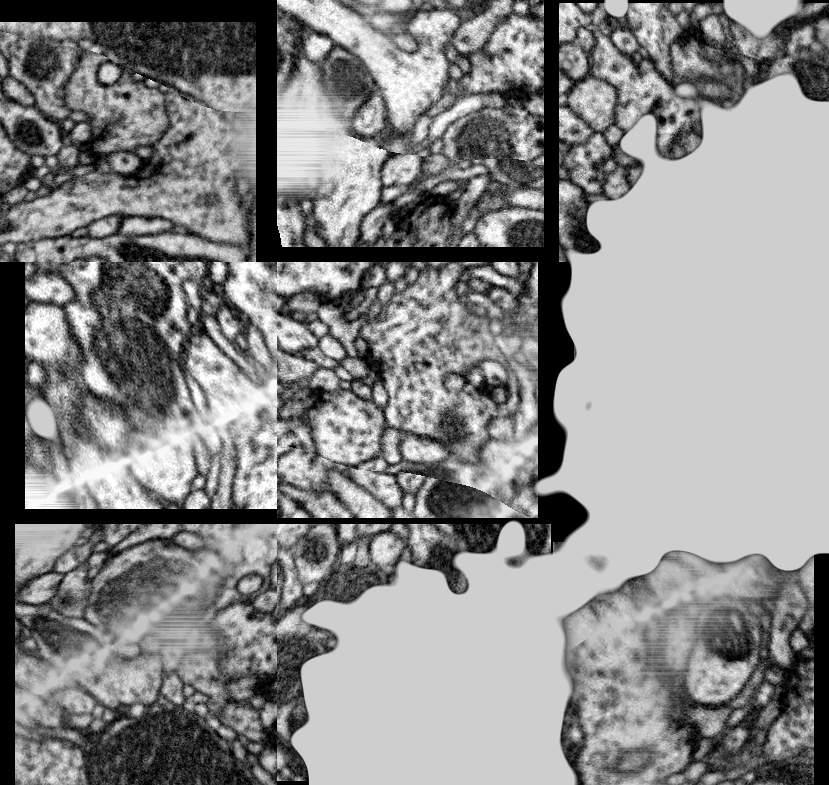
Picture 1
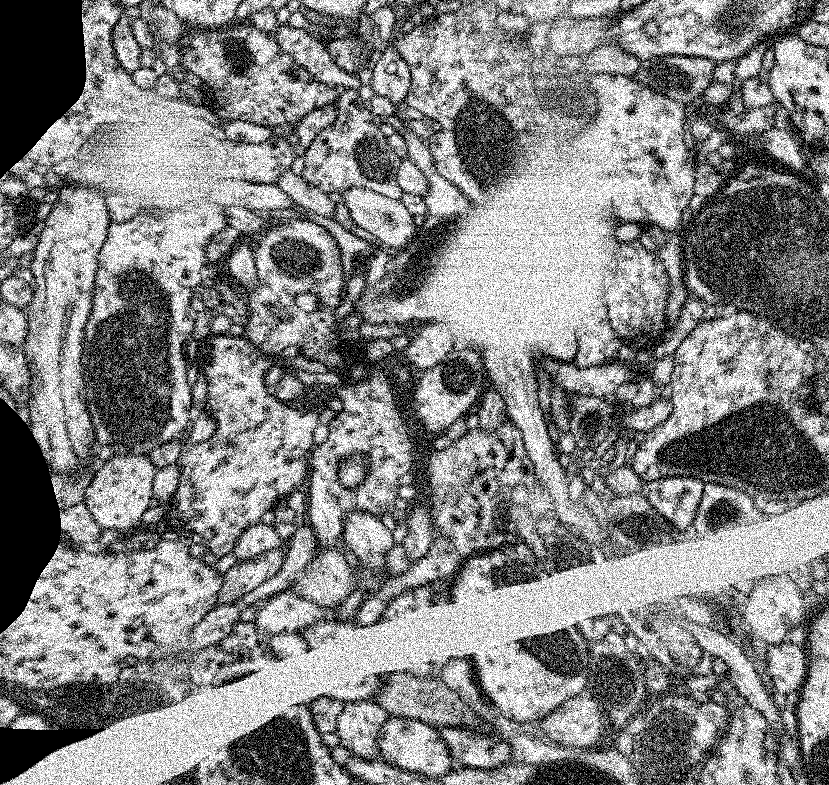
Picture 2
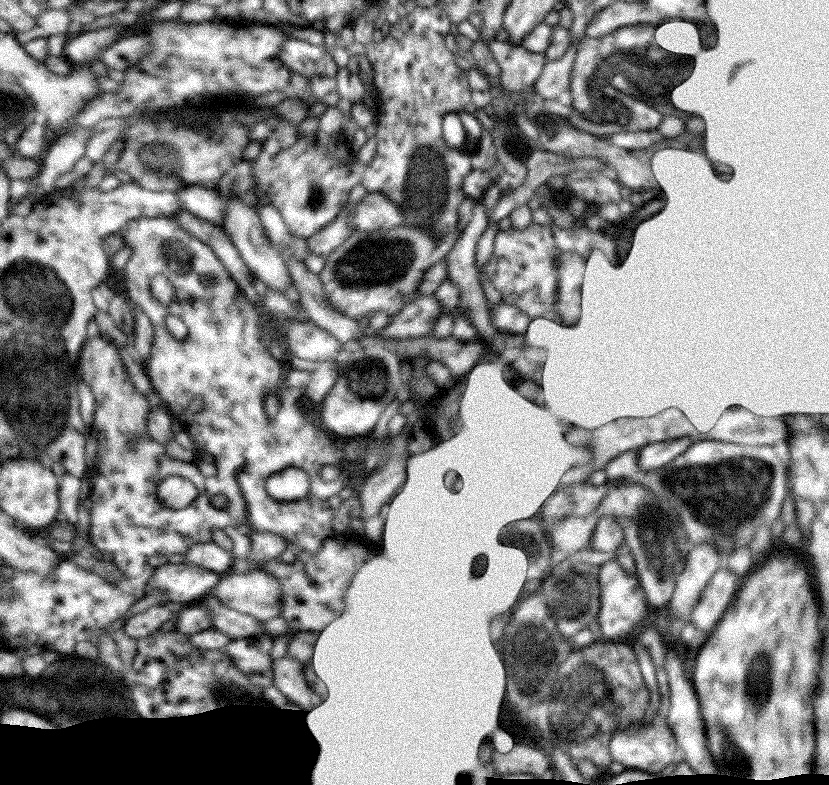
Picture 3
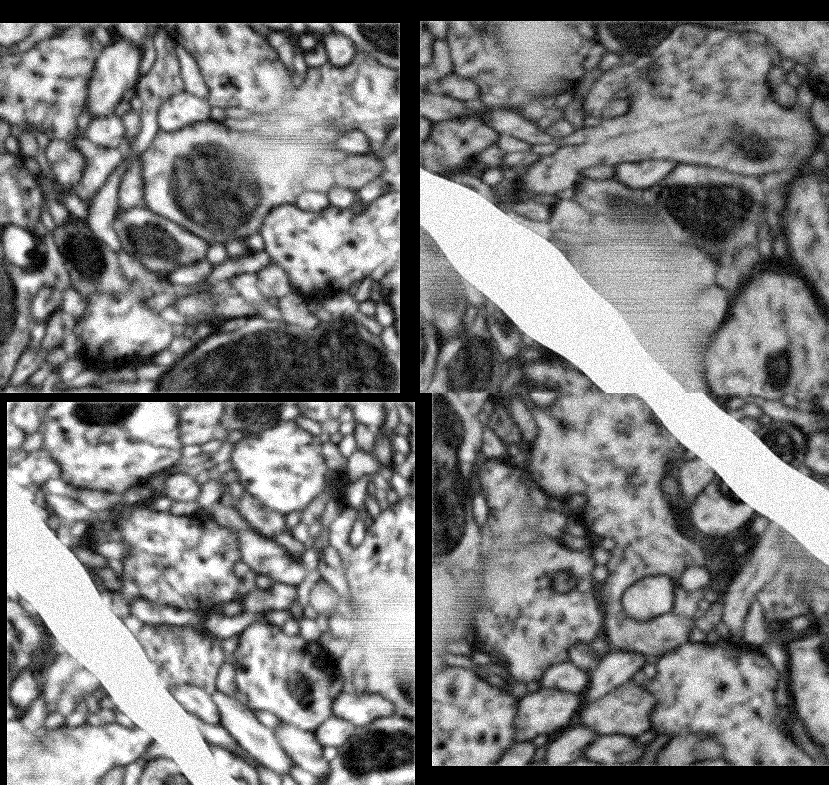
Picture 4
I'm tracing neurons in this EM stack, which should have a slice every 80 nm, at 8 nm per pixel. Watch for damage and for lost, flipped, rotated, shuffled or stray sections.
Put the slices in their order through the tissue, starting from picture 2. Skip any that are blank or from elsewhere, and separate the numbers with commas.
2, 4, 3, 1

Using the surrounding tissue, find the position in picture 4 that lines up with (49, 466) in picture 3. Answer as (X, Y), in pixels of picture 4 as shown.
(449, 567)

